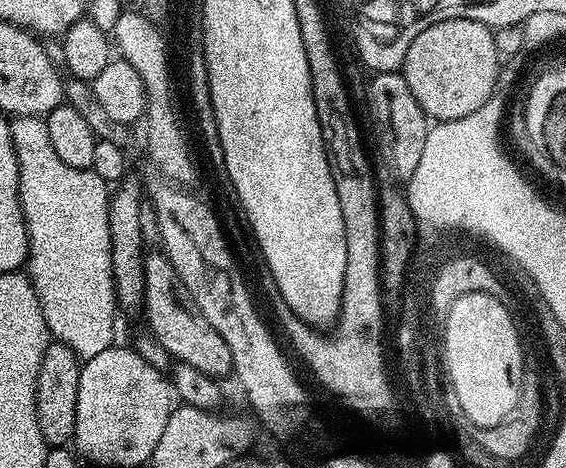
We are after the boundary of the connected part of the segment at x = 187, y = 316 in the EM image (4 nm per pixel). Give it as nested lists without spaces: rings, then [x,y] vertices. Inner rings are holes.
[[[163,253],[146,254],[145,257],[145,302],[143,312],[148,330],[152,331],[155,337],[167,353],[173,356],[177,363],[195,365],[203,373],[214,377],[229,375],[233,370],[231,361],[231,349],[227,349],[227,341],[215,333],[211,321],[199,313],[199,305],[187,293],[183,281],[179,281],[179,273],[171,265],[171,261]]]

